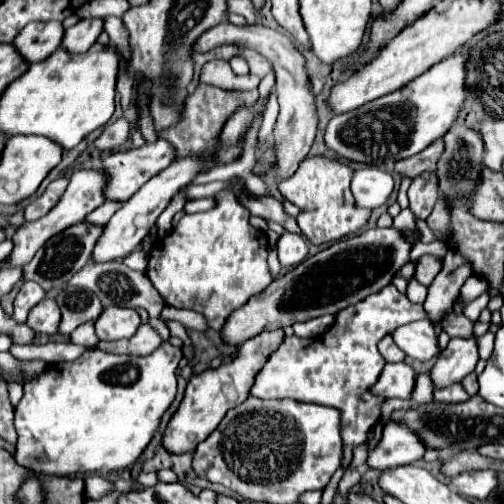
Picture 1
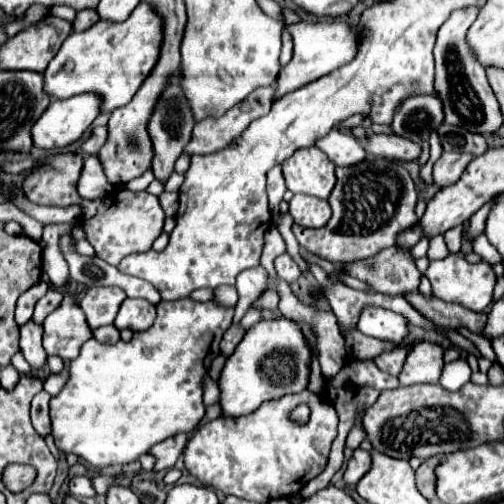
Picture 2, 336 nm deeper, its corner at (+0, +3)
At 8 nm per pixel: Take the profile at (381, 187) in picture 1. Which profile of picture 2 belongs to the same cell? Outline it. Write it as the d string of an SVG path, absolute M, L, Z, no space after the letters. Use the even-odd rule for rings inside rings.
M333 128L329 134L319 138L317 146L329 156L329 160L335 166L345 168L345 166L355 166L355 164L361 164L363 160L367 160L367 152L361 146L361 142L357 138L353 138L353 134L345 134L337 128Z

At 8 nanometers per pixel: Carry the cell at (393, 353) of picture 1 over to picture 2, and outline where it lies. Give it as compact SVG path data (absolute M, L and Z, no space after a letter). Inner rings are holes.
M395 346L391 352L387 350L387 352L379 354L379 356L375 358L375 364L377 364L377 368L383 368L385 372L389 372L389 374L393 374L393 376L397 376L397 374L401 372L401 368L403 368L405 356L407 356L407 350L405 350L405 348L397 348L397 346Z

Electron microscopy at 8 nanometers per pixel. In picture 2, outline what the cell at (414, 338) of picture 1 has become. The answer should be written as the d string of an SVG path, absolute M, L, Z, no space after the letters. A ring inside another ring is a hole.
M367 306L361 312L357 330L363 332L365 336L373 336L381 342L391 342L391 344L403 344L403 340L409 334L409 322L405 316L379 308L379 306Z

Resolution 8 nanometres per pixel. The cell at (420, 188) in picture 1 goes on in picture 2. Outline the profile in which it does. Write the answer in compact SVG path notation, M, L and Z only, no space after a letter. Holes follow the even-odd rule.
M443 152L443 156L433 164L433 184L439 188L455 184L471 158L473 156L465 152Z

